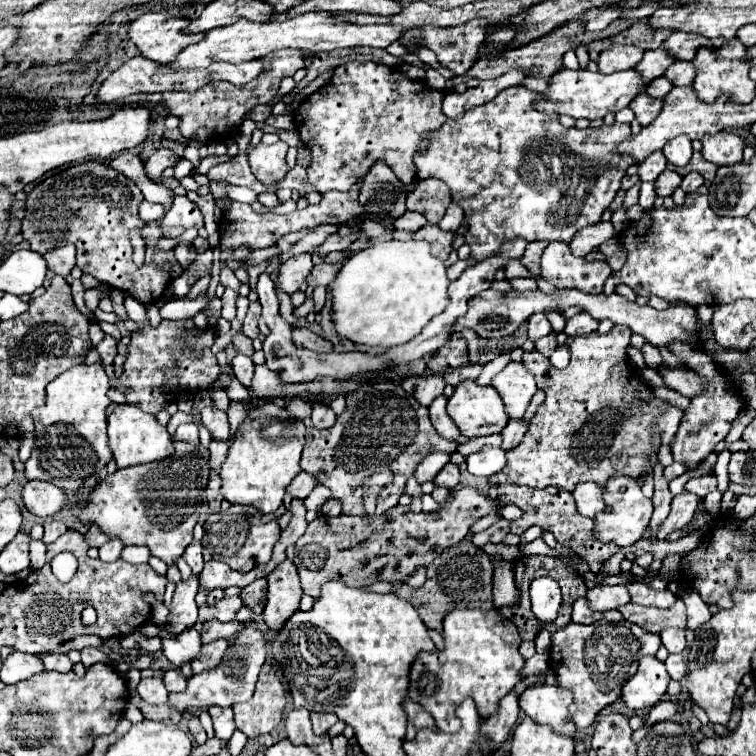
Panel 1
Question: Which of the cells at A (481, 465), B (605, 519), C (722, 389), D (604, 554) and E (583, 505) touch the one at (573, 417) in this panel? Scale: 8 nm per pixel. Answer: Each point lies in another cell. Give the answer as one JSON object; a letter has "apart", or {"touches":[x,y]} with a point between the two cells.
{"A":{"touches":[503,467]},"B":{"touches":[620,475]},"C":{"touches":[677,427]},"D":{"touches":[535,488]},"E":{"touches":[588,481]}}

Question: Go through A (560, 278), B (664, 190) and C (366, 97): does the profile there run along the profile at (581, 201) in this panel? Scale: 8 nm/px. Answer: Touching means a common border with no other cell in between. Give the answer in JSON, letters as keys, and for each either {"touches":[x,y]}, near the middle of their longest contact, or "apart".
{"A":{"touches":[558,241]},"B":"apart","C":{"touches":[424,145]}}

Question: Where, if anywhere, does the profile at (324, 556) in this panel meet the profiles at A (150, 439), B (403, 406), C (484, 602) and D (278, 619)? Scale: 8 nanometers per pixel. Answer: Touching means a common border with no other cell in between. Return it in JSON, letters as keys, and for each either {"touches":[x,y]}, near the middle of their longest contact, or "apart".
{"A":"apart","B":{"touches":[352,515]},"C":{"touches":[436,557]},"D":{"touches":[298,575]}}

